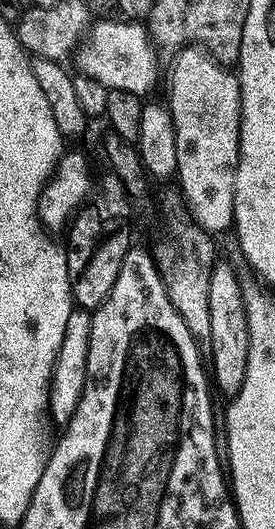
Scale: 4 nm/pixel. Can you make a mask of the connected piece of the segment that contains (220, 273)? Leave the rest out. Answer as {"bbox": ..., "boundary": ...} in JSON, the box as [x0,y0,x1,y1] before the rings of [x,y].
{"bbox":[208,261,250,401],"boundary":[[[220,261],[213,266],[208,304],[212,346],[210,375],[214,380],[215,390],[217,387],[225,395],[225,400],[231,401],[242,389],[242,381],[246,377],[246,365],[250,357],[250,329],[246,321],[242,282],[240,283],[230,264]]]}

